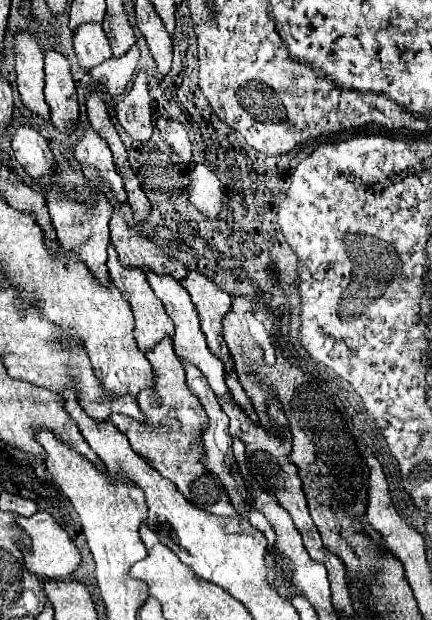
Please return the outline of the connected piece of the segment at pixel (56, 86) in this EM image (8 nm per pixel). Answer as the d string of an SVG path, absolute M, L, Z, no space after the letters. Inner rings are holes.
M55 50L45 52L45 100L51 110L51 124L59 132L69 132L79 118L77 90L67 58Z

